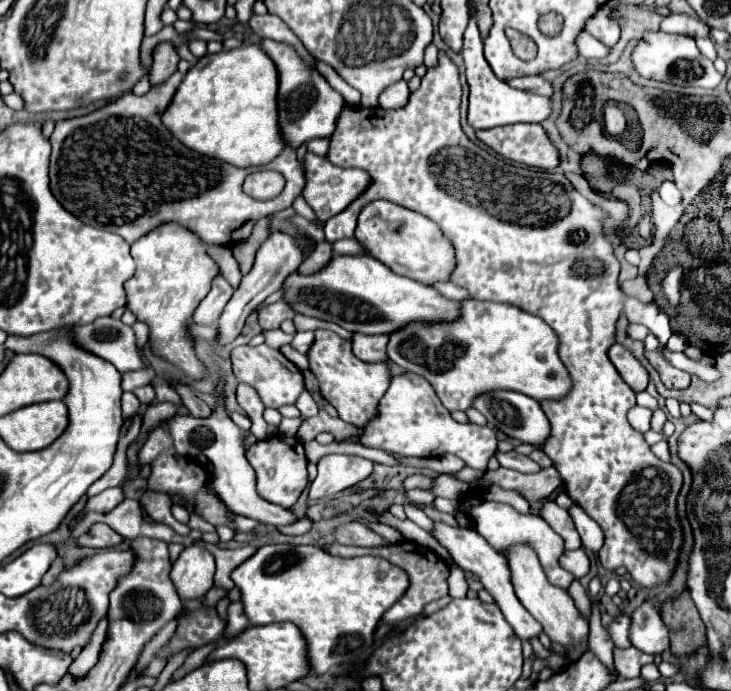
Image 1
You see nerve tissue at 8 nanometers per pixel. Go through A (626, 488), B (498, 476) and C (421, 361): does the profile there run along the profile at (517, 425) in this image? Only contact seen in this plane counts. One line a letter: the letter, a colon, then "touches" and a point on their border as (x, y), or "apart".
A: touches (548, 422)
B: apart
C: touches (507, 389)

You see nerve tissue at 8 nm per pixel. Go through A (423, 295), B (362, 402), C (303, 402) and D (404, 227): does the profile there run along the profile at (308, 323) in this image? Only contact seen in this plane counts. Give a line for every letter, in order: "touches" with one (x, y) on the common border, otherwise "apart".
A: touches (325, 320)
B: touches (333, 332)
C: apart
D: apart

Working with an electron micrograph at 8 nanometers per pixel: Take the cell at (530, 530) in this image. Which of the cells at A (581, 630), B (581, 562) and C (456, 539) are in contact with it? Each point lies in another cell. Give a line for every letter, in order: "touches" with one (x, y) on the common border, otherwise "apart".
A: touches (540, 563)
B: touches (564, 568)
C: touches (486, 540)

